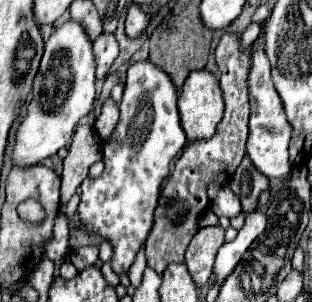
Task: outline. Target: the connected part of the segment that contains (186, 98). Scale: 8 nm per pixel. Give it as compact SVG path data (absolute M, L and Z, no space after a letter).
M195 70L179 92L181 126L189 142L209 140L223 116L219 80L209 70Z

